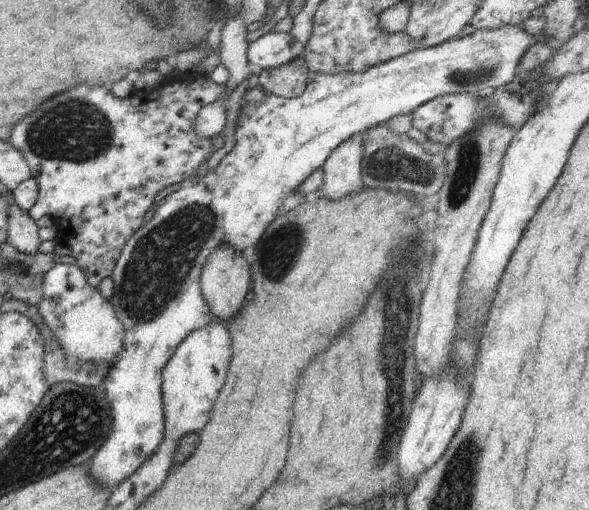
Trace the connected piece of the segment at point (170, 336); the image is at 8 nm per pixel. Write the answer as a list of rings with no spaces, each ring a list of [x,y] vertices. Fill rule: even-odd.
[[[506,25],[502,28],[489,31],[475,31],[471,35],[467,35],[457,40],[449,40],[445,43],[439,44],[435,47],[426,47],[413,50],[408,54],[401,57],[390,59],[389,61],[380,63],[375,67],[370,67],[360,73],[340,72],[336,74],[328,73],[313,73],[309,72],[307,87],[304,92],[297,97],[287,99],[284,97],[277,97],[276,95],[269,94],[268,98],[265,98],[261,103],[248,103],[242,105],[240,108],[240,116],[238,116],[237,125],[235,126],[235,139],[236,144],[232,151],[230,151],[220,162],[220,165],[216,168],[215,172],[209,172],[201,178],[196,178],[192,182],[182,184],[181,188],[168,195],[166,198],[155,207],[154,217],[149,222],[144,222],[141,229],[135,232],[125,244],[125,247],[120,253],[119,259],[115,264],[113,273],[111,274],[114,282],[114,295],[109,300],[112,304],[118,318],[125,328],[124,350],[120,354],[118,362],[107,372],[104,377],[104,390],[106,390],[106,396],[108,396],[108,404],[112,408],[112,436],[104,441],[104,444],[98,449],[92,462],[90,462],[89,473],[100,483],[103,487],[110,489],[111,492],[116,488],[119,482],[127,479],[132,472],[136,472],[136,469],[145,460],[148,460],[154,450],[158,448],[160,442],[164,438],[164,407],[163,407],[163,392],[161,384],[163,381],[163,370],[168,361],[173,357],[173,354],[178,348],[178,345],[187,337],[191,332],[197,331],[202,327],[205,327],[208,323],[214,319],[211,316],[209,304],[203,297],[201,291],[201,272],[204,265],[211,254],[219,247],[232,247],[238,253],[242,253],[246,248],[254,246],[262,236],[266,227],[282,213],[282,202],[290,196],[292,192],[297,192],[300,184],[318,168],[322,169],[322,165],[328,160],[331,152],[345,140],[348,140],[352,135],[376,127],[382,123],[386,123],[392,116],[400,116],[400,114],[408,114],[413,110],[416,110],[421,104],[428,102],[429,100],[441,97],[444,95],[453,95],[458,93],[488,93],[495,91],[498,87],[504,87],[506,84],[510,84],[516,76],[516,71],[519,70],[520,59],[526,54],[526,51],[534,46],[536,43],[546,44],[547,38],[544,33],[538,33],[537,35],[531,35],[526,32],[522,25]]]

